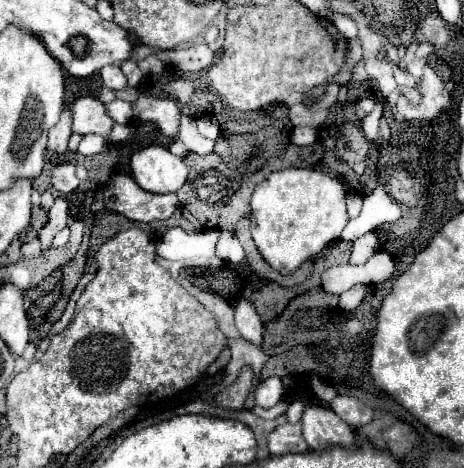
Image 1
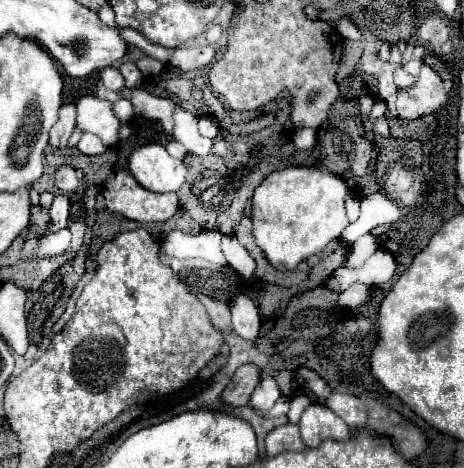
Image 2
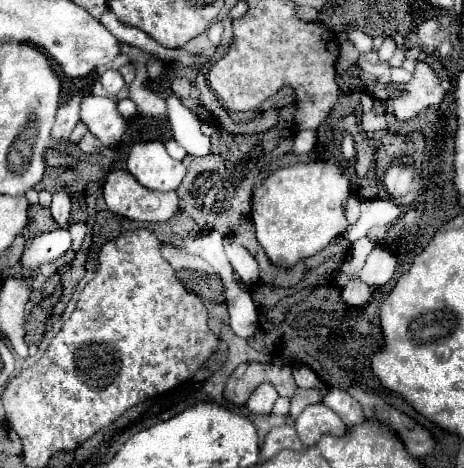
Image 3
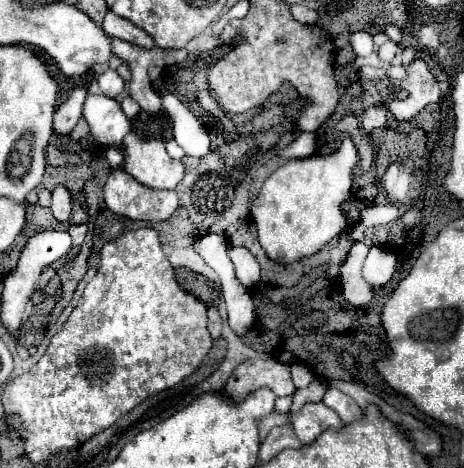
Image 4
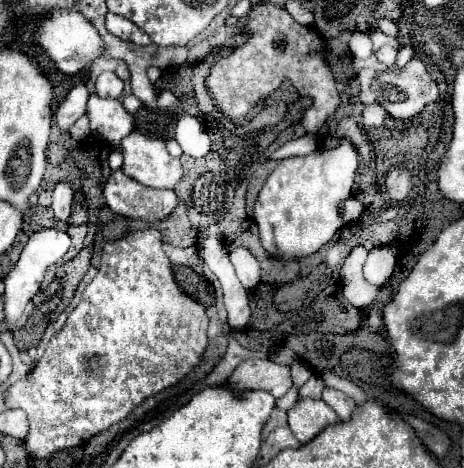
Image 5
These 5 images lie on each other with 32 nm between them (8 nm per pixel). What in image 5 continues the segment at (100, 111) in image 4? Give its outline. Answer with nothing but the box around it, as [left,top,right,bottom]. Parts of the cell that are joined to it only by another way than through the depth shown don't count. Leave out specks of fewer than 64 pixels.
[86,94,136,146]

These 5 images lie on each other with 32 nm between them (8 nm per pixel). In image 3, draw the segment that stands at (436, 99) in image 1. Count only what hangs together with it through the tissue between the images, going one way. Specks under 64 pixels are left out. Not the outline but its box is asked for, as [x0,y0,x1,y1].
[392,62,444,121]

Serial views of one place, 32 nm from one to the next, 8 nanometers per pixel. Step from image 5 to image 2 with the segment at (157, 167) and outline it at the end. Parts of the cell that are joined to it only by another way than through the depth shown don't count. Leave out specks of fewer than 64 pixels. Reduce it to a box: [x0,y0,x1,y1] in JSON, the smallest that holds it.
[128,142,186,192]

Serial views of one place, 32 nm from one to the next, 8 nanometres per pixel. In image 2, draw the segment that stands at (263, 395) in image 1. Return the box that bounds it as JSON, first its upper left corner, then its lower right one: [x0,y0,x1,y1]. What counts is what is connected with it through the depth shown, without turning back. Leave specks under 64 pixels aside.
[250,378,280,412]

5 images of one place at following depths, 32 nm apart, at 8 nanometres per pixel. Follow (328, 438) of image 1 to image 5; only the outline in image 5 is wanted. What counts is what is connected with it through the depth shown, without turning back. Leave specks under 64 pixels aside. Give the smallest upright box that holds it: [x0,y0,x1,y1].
[288,398,338,442]

